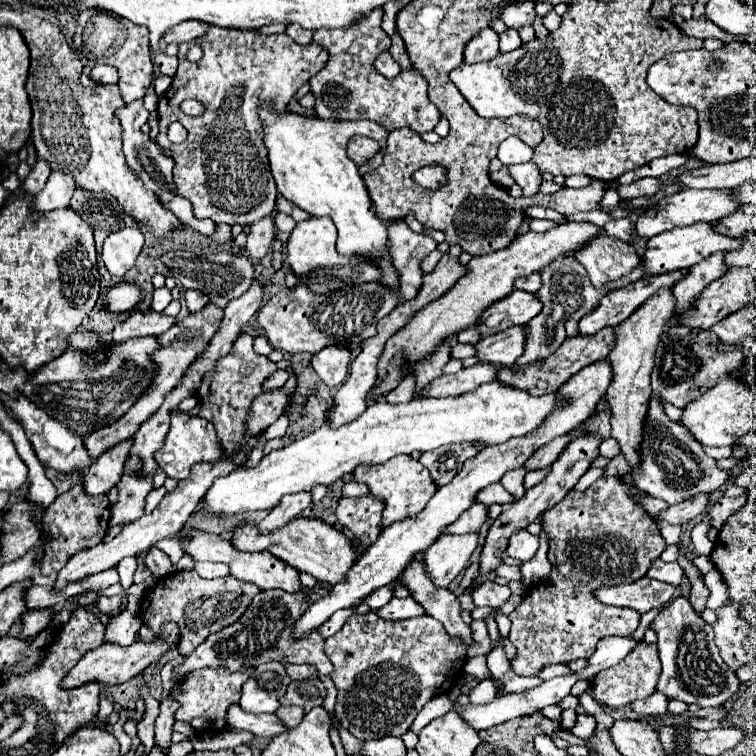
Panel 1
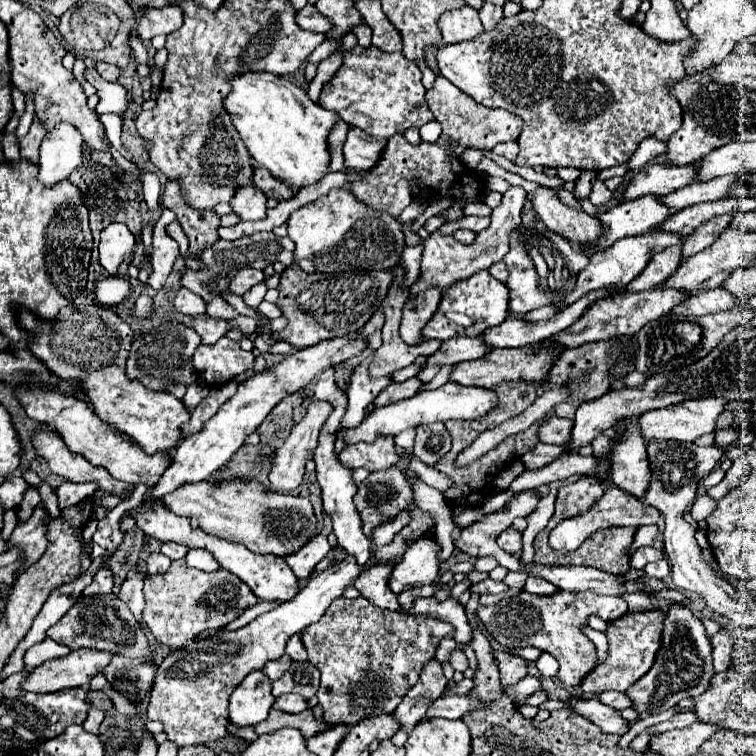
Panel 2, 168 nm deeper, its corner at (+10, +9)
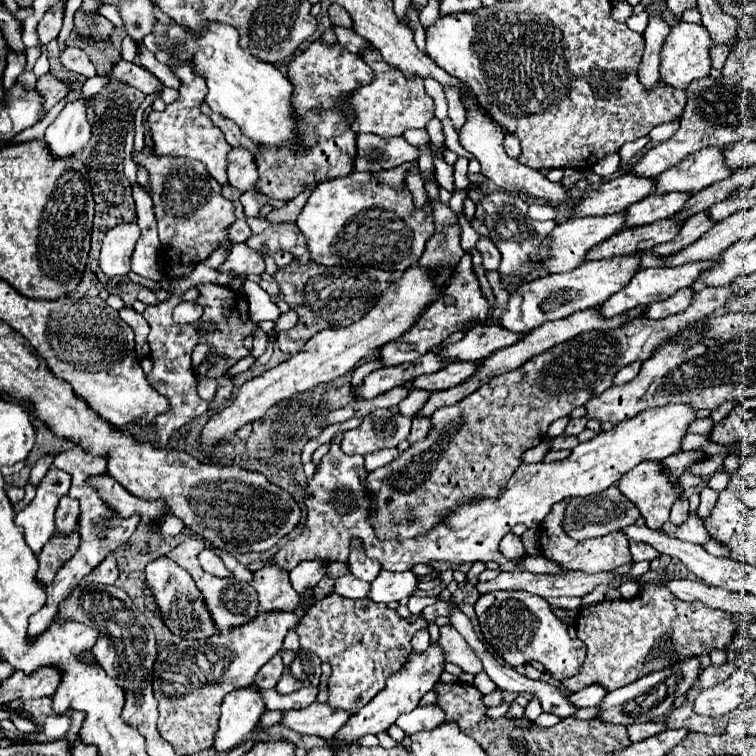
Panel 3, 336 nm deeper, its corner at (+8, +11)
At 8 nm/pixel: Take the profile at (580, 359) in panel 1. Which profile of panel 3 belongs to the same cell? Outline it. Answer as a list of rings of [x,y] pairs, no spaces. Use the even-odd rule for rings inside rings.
[[[448,364],[448,366],[440,368],[438,372],[418,376],[416,380],[412,380],[404,386],[408,390],[422,388],[428,392],[438,392],[438,390],[446,390],[446,388],[452,388],[456,384],[462,384],[468,376],[472,376],[474,370],[476,370],[476,364]]]

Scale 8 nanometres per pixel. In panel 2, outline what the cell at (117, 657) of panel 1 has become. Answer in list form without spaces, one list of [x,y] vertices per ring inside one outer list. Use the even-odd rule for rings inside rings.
[[[80,648],[70,652],[68,656],[48,660],[34,668],[26,682],[22,684],[24,690],[46,694],[46,692],[58,692],[62,688],[86,688],[88,682],[104,672],[104,668],[110,664],[114,654],[96,650],[96,648]]]

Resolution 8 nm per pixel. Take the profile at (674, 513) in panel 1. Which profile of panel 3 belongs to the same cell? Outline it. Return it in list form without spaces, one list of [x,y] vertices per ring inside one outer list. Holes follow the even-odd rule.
[[[612,486],[612,488],[606,488],[604,492],[568,500],[566,514],[562,518],[562,528],[574,540],[590,540],[590,538],[598,538],[598,536],[622,530],[624,526],[634,524],[638,518],[640,518],[638,508],[616,486]]]

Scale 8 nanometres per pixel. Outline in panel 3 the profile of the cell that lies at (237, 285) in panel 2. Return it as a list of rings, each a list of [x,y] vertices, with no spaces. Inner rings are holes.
[[[234,244],[220,272],[236,272],[240,274],[264,274],[264,258],[260,252],[250,248],[248,244]]]

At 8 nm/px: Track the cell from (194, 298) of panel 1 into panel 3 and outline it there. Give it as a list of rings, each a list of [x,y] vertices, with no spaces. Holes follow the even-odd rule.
[[[180,302],[172,312],[172,320],[176,324],[194,324],[198,318],[200,318],[200,308],[196,302]]]

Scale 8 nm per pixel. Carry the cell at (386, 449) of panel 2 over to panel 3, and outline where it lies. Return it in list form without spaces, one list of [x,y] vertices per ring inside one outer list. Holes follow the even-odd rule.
[[[392,410],[370,412],[362,424],[344,432],[340,442],[344,454],[368,454],[382,448],[394,448],[410,432],[410,418],[394,414]]]

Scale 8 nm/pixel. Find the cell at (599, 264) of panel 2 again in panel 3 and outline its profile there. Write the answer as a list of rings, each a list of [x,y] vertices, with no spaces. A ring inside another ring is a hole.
[[[640,254],[620,256],[616,260],[584,262],[570,272],[550,274],[546,278],[526,282],[524,286],[520,286],[516,292],[510,294],[510,300],[506,304],[506,310],[498,318],[498,324],[510,332],[528,334],[532,328],[542,326],[548,320],[560,320],[574,312],[596,308],[604,300],[608,300],[608,296],[612,296],[614,292],[624,288],[624,284],[628,284],[630,276],[638,272],[638,262],[640,262]]]

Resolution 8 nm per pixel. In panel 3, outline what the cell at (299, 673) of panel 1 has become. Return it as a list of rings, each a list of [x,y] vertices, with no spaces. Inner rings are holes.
[[[276,654],[268,664],[264,664],[264,668],[260,668],[260,672],[254,678],[254,684],[258,684],[260,688],[274,688],[282,676],[282,668],[284,664]]]

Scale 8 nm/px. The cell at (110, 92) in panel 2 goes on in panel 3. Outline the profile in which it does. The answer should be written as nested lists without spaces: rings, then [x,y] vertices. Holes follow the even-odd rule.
[[[66,46],[60,54],[60,60],[70,72],[78,76],[96,76],[94,64],[88,60],[88,54],[76,46]]]

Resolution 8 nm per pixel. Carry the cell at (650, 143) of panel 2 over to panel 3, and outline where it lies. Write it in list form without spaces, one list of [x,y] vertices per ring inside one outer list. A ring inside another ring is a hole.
[[[676,118],[674,122],[666,122],[666,124],[660,124],[660,126],[656,126],[656,128],[650,132],[650,140],[652,140],[654,144],[668,140],[668,138],[670,138],[670,136],[676,132],[678,124],[680,124],[680,118]]]

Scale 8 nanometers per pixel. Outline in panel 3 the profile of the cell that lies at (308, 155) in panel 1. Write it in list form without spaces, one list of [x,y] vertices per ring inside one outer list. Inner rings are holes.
[[[156,22],[152,34],[144,36],[142,42],[156,56],[156,60],[166,66],[174,68],[180,62],[190,62],[194,72],[206,80],[206,104],[212,112],[234,120],[256,144],[300,144],[298,136],[292,132],[292,84],[276,66],[258,60],[248,50],[242,50],[238,40],[238,30],[228,24],[210,24],[202,34],[190,34],[176,22]]]

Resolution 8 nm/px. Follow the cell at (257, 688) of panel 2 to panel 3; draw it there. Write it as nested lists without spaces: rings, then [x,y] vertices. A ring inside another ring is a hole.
[[[250,686],[240,688],[240,692],[230,692],[222,700],[222,714],[212,748],[216,752],[226,752],[242,744],[260,722],[264,710],[266,708],[260,700],[260,694],[254,692]]]

